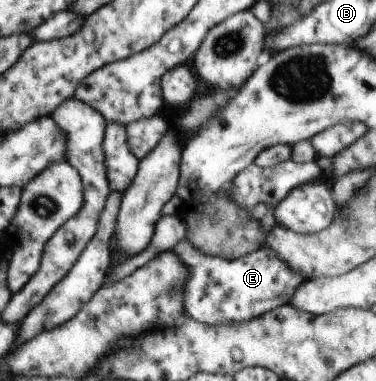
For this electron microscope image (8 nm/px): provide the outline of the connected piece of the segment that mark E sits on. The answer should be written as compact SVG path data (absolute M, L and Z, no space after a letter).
M186 239L180 240L168 252L174 252L188 268L188 280L183 282L184 300L188 306L186 314L208 326L246 324L278 306L290 305L294 292L305 281L304 276L296 274L265 245L237 259L204 254Z

